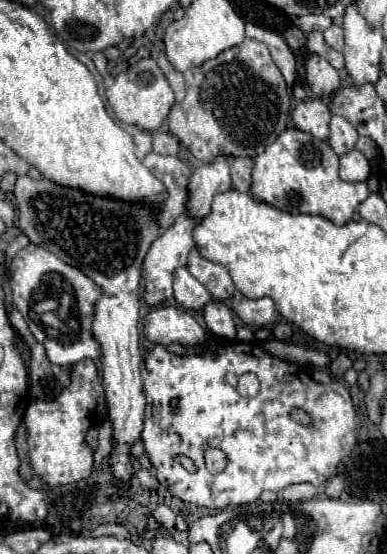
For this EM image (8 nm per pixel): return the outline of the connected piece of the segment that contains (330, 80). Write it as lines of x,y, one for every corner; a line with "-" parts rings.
313,54
307,62
307,84
315,96
331,98
341,86
341,76
325,58

